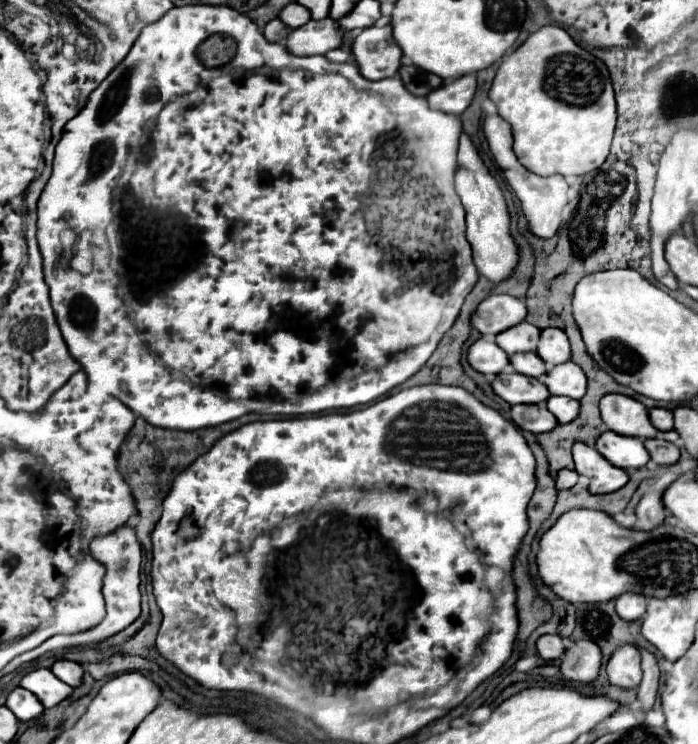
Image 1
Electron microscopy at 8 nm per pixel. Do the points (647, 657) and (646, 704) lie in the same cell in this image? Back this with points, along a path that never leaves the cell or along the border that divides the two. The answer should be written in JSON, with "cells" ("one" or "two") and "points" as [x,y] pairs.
{"cells":"one","points":[[648,681]]}

